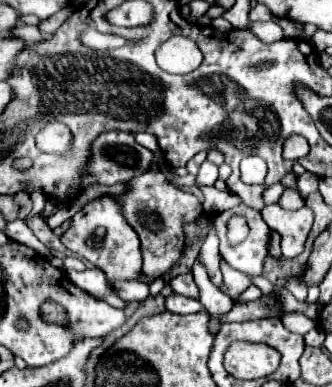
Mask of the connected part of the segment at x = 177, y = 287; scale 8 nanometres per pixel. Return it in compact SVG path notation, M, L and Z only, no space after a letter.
M190 272L176 276L170 284L172 284L174 292L178 292L178 294L184 294L184 296L190 296L190 298L198 298L198 286L196 286L196 282L194 282Z

